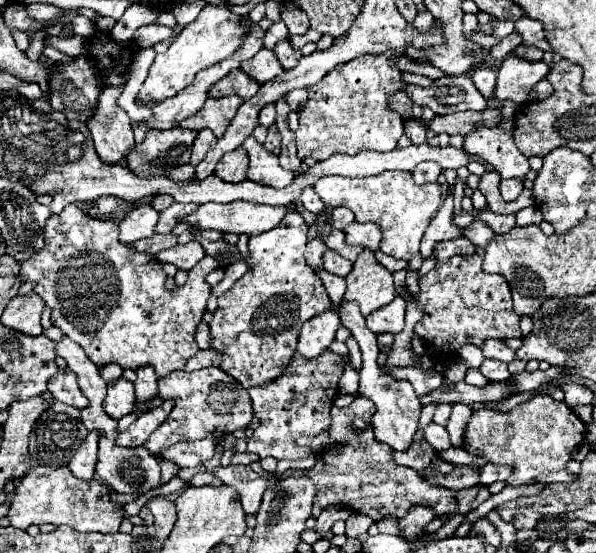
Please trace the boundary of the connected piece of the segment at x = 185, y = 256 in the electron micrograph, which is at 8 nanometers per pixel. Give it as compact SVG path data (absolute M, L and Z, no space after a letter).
M189 241L187 245L175 245L167 251L161 251L159 255L155 255L155 259L159 263L173 263L177 269L193 269L201 259L205 257L205 251L201 247L199 241Z

